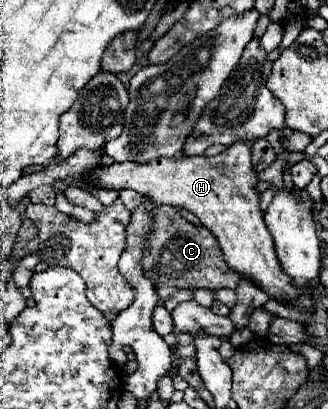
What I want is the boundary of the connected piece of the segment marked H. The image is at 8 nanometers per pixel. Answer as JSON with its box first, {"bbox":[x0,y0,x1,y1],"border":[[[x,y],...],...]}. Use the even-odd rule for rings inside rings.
{"bbox":[94,142,300,302],"border":[[[234,142],[220,156],[192,156],[184,158],[158,158],[146,164],[134,162],[114,162],[112,166],[100,166],[94,172],[94,184],[102,188],[132,188],[142,196],[154,200],[154,204],[182,206],[194,212],[200,222],[218,238],[224,258],[230,268],[242,276],[254,280],[262,286],[268,296],[284,302],[296,298],[300,292],[294,290],[290,278],[278,266],[274,252],[274,240],[262,220],[264,212],[260,210],[260,192],[258,192],[258,172],[252,164],[252,144]]]}

